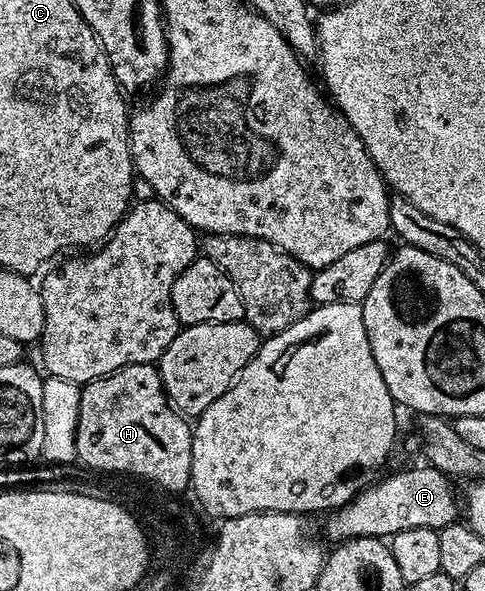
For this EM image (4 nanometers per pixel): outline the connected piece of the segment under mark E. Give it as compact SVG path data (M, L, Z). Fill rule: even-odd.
M421 464L413 470L402 470L398 474L392 474L373 486L361 489L351 498L345 506L339 506L327 515L326 534L332 544L347 542L350 538L382 538L391 539L393 534L406 532L406 528L430 528L440 531L443 526L448 526L457 521L456 514L456 490L452 487L453 479L436 470L433 466Z

